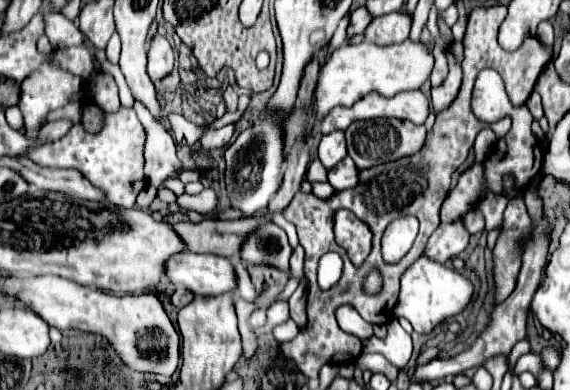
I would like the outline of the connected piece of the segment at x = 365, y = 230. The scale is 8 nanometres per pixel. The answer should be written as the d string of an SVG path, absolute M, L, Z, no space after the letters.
M338 209L334 217L336 243L348 251L350 261L360 267L372 247L372 231L352 211Z

